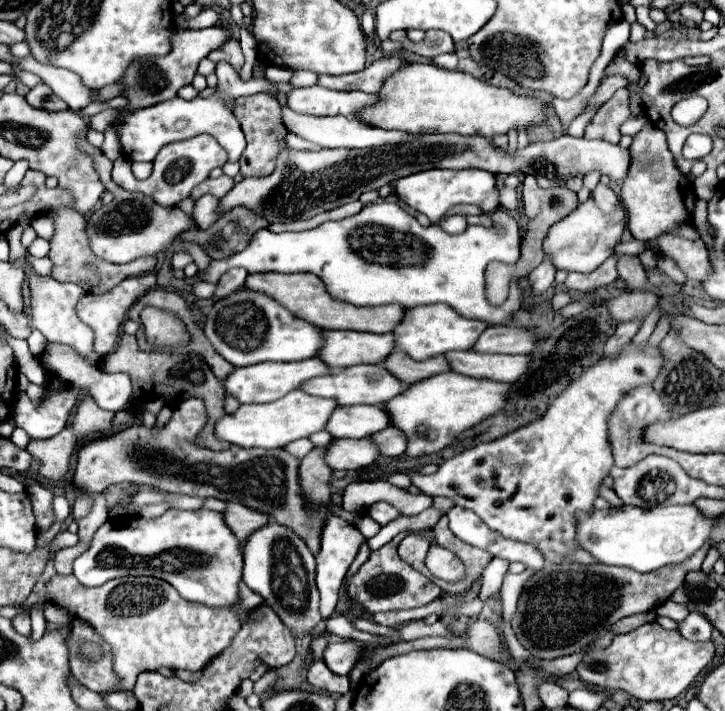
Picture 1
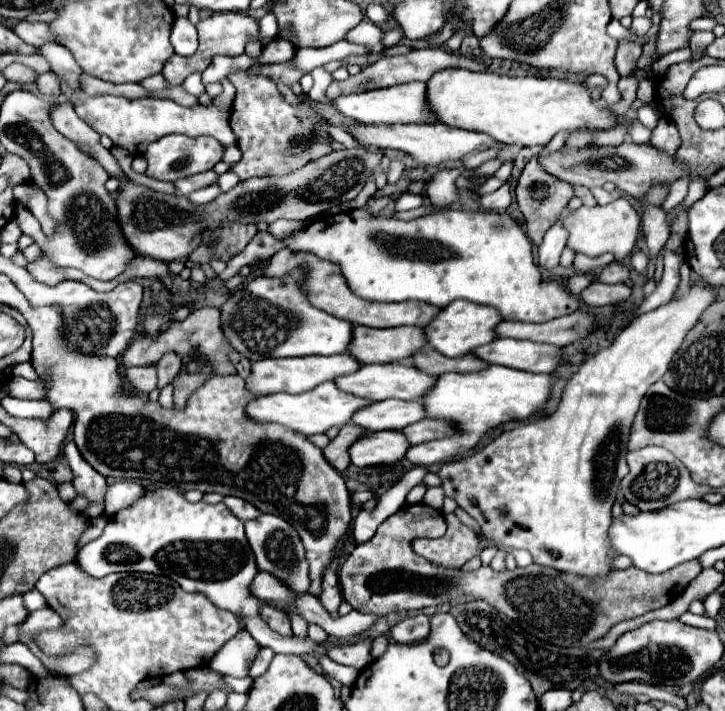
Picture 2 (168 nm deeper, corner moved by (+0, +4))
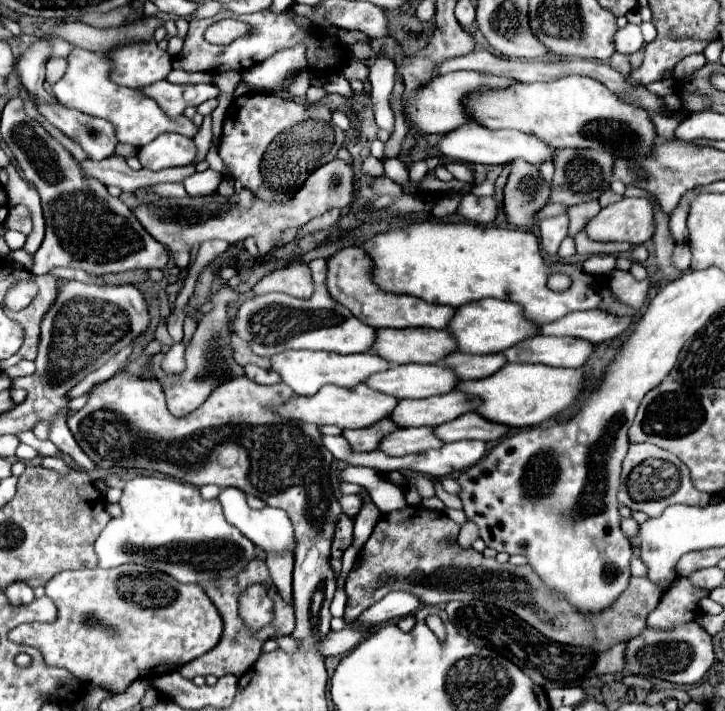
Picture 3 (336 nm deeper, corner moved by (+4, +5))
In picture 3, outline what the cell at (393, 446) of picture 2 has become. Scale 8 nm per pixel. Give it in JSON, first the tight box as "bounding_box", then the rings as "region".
{"bounding_box":[378,427,442,457],"region":[[[410,427],[410,429],[396,429],[388,433],[382,441],[378,451],[392,455],[392,457],[404,457],[410,453],[422,453],[428,449],[442,447],[442,441],[434,439],[430,427]]]}

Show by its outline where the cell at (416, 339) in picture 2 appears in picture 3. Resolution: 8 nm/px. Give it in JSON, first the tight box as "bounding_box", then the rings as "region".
{"bounding_box":[372,327,456,365],"region":[[[424,327],[376,329],[376,341],[372,345],[372,353],[380,355],[392,365],[438,363],[454,349],[456,341],[448,331]]]}

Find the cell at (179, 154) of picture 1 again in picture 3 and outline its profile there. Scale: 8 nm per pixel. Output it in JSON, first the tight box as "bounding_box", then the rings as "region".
{"bounding_box":[138,133,196,169],"region":[[[164,133],[152,143],[138,149],[138,159],[146,169],[182,167],[192,165],[196,159],[196,143],[190,137],[178,133]]]}

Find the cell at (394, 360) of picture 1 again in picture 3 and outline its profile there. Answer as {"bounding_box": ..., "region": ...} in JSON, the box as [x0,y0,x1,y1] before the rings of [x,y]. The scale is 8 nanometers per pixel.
{"bounding_box":[442,351,504,379],"region":[[[460,351],[448,353],[442,363],[452,369],[460,379],[484,379],[496,373],[504,363],[504,355],[490,353],[490,355],[466,355]]]}

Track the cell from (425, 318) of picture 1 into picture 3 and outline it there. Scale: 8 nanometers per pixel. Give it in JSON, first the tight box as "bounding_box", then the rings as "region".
{"bounding_box":[446,299,536,355],"region":[[[484,299],[476,303],[466,303],[456,309],[454,317],[446,325],[446,329],[454,335],[458,351],[460,353],[472,353],[472,355],[486,355],[486,353],[500,353],[506,347],[512,347],[514,343],[534,337],[536,335],[536,323],[524,319],[520,315],[520,307],[510,301],[500,299]]]}

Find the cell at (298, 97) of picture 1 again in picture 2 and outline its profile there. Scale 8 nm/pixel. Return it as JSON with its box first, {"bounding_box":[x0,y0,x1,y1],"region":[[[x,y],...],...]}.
{"bounding_box":[334,82,438,124],"region":[[[408,82],[402,86],[340,96],[334,100],[334,108],[342,112],[344,116],[354,118],[364,124],[436,124],[438,122],[436,114],[428,106],[424,82]]]}

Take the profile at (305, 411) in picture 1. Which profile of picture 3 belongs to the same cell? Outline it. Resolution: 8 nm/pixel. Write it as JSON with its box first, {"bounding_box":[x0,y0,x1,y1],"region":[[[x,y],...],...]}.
{"bounding_box":[276,385,398,429],"region":[[[328,385],[328,387],[322,387],[312,397],[298,397],[296,395],[292,399],[288,399],[286,403],[276,407],[276,413],[280,417],[286,417],[286,419],[296,419],[296,421],[302,421],[302,423],[314,423],[318,427],[338,425],[340,429],[360,429],[360,427],[368,427],[368,425],[388,417],[392,407],[396,407],[396,403],[398,403],[396,397],[376,393],[376,391],[372,391],[370,387],[364,387],[364,385],[356,385],[352,389]]]}

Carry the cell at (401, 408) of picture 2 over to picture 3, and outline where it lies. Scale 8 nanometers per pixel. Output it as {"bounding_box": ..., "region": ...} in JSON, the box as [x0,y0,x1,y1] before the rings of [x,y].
{"bounding_box":[390,391,476,427],"region":[[[458,391],[428,399],[400,399],[394,411],[390,413],[390,419],[398,427],[434,427],[472,411],[476,403],[476,397],[468,397]]]}

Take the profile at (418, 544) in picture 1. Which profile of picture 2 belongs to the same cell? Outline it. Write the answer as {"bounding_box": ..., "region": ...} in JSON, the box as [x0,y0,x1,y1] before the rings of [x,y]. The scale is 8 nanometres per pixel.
{"bounding_box":[412,514,478,568],"region":[[[446,514],[448,532],[442,538],[418,538],[412,542],[416,554],[446,568],[460,568],[478,554],[478,536],[454,514]]]}

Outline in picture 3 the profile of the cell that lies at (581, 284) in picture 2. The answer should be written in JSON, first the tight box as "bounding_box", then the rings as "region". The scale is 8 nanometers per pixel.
{"bounding_box":[582,255,616,275],"region":[[[602,255],[602,257],[588,257],[584,263],[582,263],[582,269],[590,275],[608,275],[612,269],[614,269],[614,263],[616,263],[616,257],[612,255]]]}

